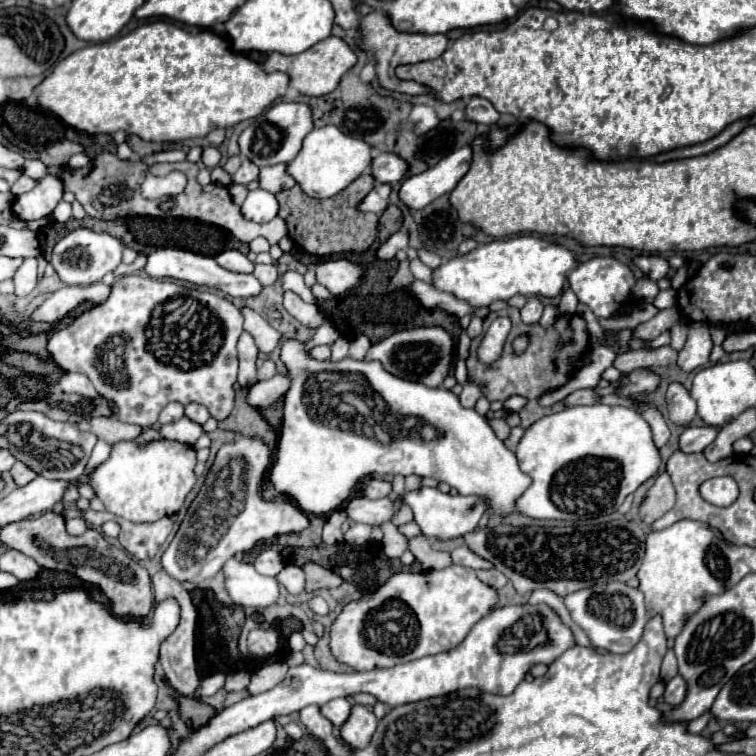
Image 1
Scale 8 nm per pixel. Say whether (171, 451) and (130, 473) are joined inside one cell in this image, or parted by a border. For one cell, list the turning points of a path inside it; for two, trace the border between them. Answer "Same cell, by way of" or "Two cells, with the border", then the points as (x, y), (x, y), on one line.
Same cell, by way of (152, 466)

